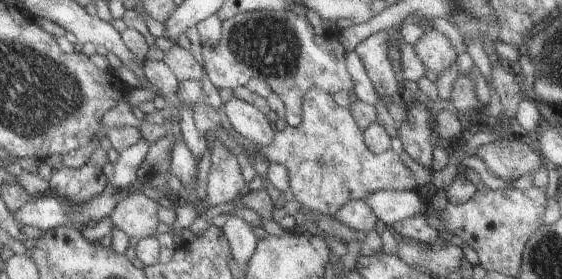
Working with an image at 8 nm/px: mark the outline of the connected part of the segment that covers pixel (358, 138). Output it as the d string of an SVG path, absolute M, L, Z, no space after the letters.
M311 87L304 94L302 103L302 119L296 127L287 127L276 131L273 142L266 147L257 147L254 152L265 165L283 164L290 176L289 190L295 195L295 203L301 208L310 208L327 216L334 215L337 209L351 199L363 199L365 195L375 191L418 190L411 170L403 165L400 154L392 148L381 154L373 154L367 148L363 131L357 126L348 108L341 107L335 102L335 96L321 89Z

